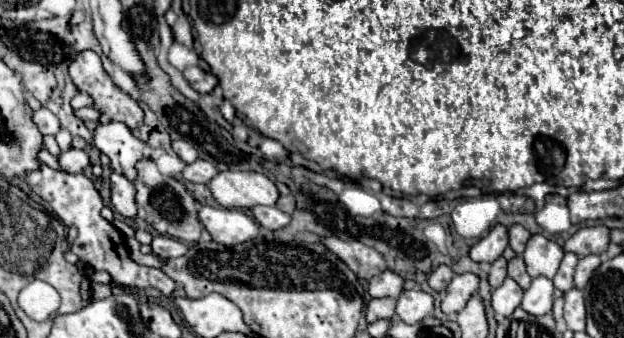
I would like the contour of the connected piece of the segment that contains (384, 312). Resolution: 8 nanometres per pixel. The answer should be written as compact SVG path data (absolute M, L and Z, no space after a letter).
M373 298L365 306L365 318L367 322L375 322L379 318L391 318L395 314L395 298Z

